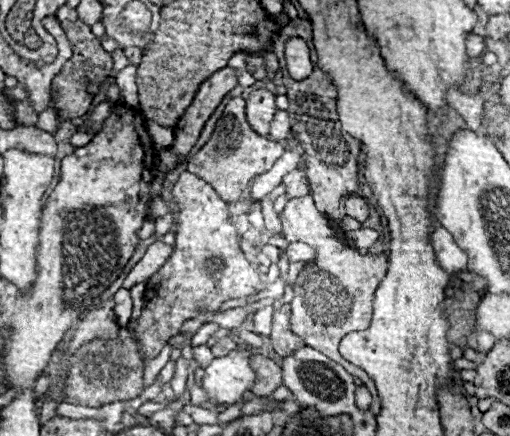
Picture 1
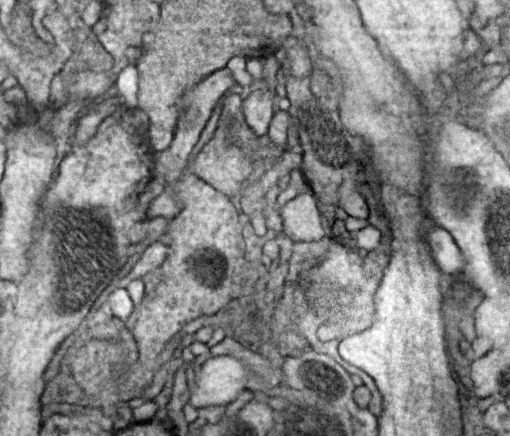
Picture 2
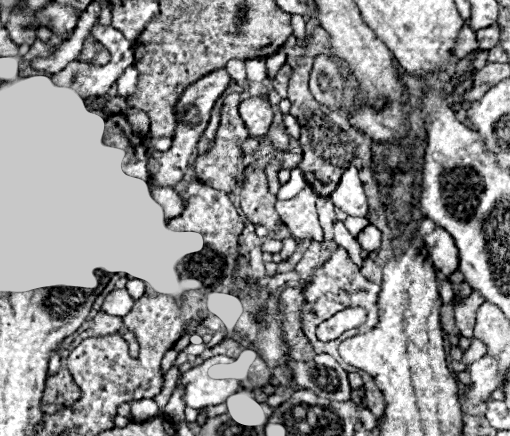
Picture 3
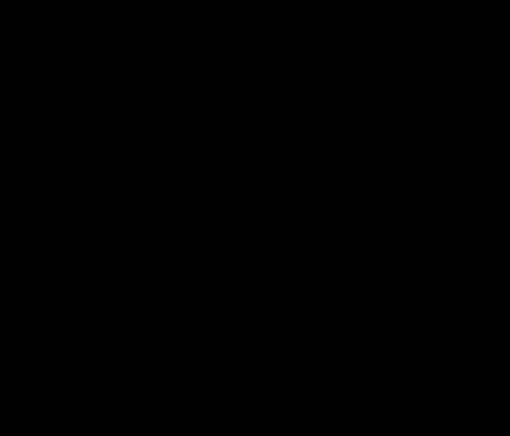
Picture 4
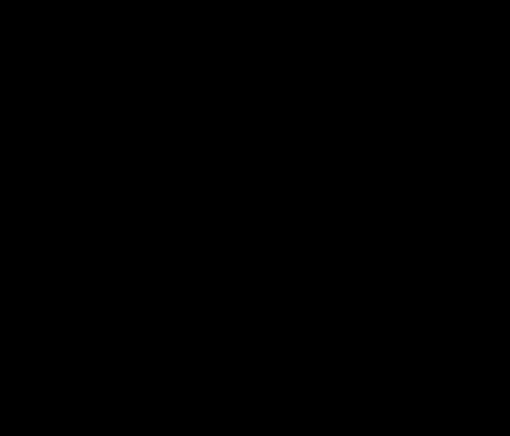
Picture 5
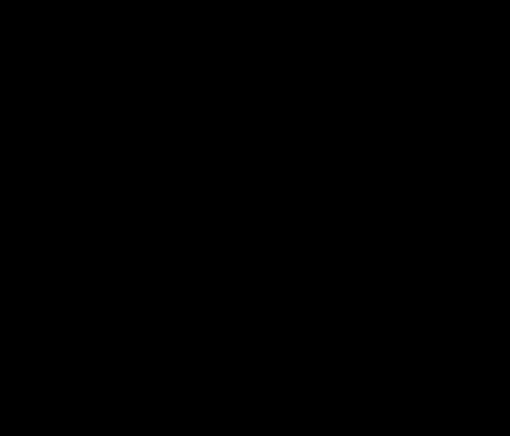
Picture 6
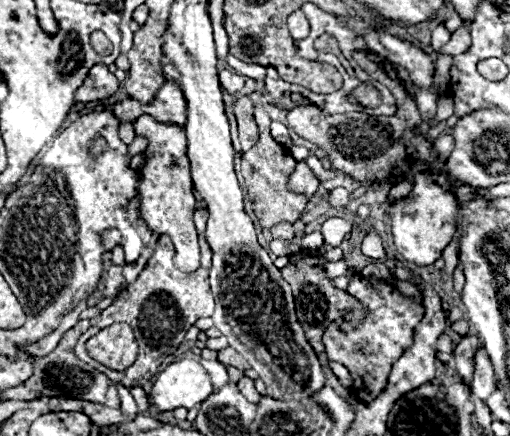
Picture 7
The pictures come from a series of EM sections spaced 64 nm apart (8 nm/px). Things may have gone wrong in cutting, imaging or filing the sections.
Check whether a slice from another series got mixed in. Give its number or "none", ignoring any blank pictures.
none

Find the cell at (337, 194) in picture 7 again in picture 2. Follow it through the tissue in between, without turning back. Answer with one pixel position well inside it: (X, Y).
(354, 203)

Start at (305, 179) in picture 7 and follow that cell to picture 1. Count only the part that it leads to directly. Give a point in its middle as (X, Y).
(334, 295)

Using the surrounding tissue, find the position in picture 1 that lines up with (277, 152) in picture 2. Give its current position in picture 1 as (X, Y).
(277, 152)

